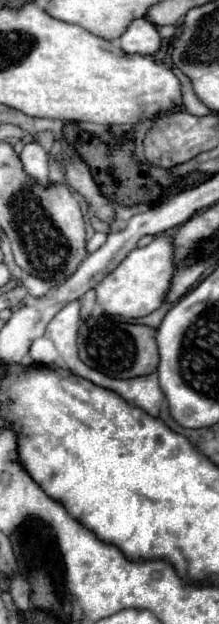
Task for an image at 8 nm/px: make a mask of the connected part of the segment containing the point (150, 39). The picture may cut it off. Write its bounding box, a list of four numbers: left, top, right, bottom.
[118,19,162,55]

